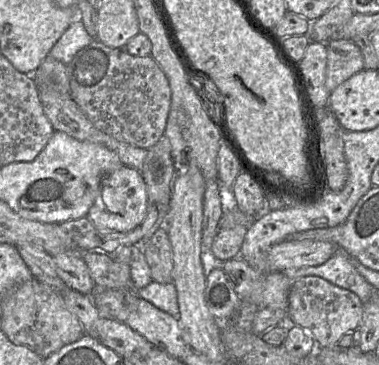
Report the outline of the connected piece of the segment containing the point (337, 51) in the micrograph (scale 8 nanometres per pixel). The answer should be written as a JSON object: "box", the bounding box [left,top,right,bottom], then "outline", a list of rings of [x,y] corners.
{"box":[325,39,363,93],"outline":[[[331,39],[327,44],[327,65],[325,85],[331,93],[352,75],[363,70],[363,56],[360,48],[347,39]]]}

